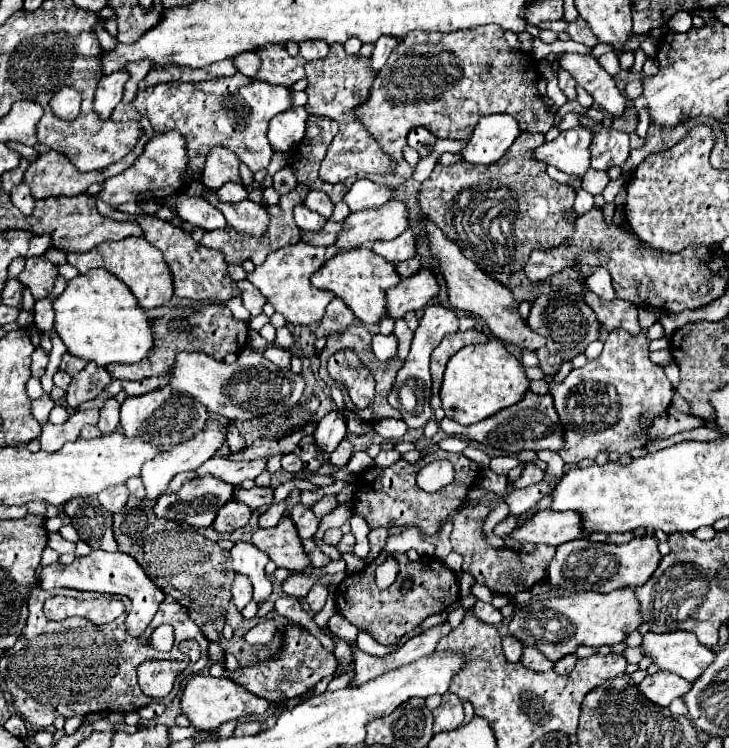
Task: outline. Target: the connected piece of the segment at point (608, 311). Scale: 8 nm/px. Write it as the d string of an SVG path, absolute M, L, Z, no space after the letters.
M589 289L583 293L583 299L597 313L599 323L607 331L611 331L615 327L623 327L631 335L641 333L641 325L639 325L639 319L637 319L637 307L633 303L627 303L627 301L621 301L621 299L607 303L607 301L599 299L595 293L591 293Z

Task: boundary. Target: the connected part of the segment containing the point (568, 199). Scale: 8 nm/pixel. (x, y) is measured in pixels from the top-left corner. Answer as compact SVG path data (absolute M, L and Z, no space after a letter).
M521 133L519 139L515 139L515 143L507 149L507 155L495 163L471 165L461 161L449 167L435 165L429 179L421 183L419 205L427 219L431 219L447 235L447 239L455 241L465 257L469 257L489 275L521 271L533 249L557 247L573 231L573 223L565 221L563 211L573 207L575 191L569 185L553 181L547 175L547 165L531 157L535 147L543 145L543 141L545 139L541 133Z

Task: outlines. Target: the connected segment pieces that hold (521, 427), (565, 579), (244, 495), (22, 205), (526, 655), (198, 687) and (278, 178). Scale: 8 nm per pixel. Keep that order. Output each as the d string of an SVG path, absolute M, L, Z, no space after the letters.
M527 391L525 397L519 403L515 403L515 405L511 405L511 407L507 407L507 409L503 409L503 411L499 411L499 413L495 413L495 415L491 415L491 417L475 423L475 425L465 427L465 425L459 425L459 423L445 417L439 423L439 427L447 435L461 435L469 441L477 441L485 447L503 449L503 451L509 451L509 453L519 453L523 449L557 451L563 445L563 427L561 427L559 417L553 409L553 401L551 401L549 393L547 395L537 395L533 391Z
M647 533L643 537L635 537L623 545L607 545L595 543L591 539L577 539L557 547L557 553L547 569L547 581L551 587L561 591L599 591L611 593L621 587L639 587L647 583L647 579L655 573L661 553L657 549L659 541L655 535Z
M253 487L237 491L237 501L243 501L251 509L259 509L273 501L273 487Z
M19 183L13 191L11 191L11 201L13 205L23 211L23 213L31 213L35 199L31 197L31 191L25 187L25 183Z
M525 647L525 649L523 649L521 663L523 663L527 669L533 669L533 671L551 671L551 669L553 669L553 661L549 661L549 659L547 659L539 649L535 649L535 647Z
M193 675L187 683L183 697L181 697L181 713L185 713L191 721L191 725L201 729L217 729L219 725L227 721L235 721L243 715L261 715L269 707L267 701L259 699L257 695L249 693L247 689L239 687L227 677L211 677L211 675Z
M283 167L281 171L275 173L273 177L273 187L283 195L287 191L291 191L293 187L297 185L297 179L295 179L295 171L291 167Z

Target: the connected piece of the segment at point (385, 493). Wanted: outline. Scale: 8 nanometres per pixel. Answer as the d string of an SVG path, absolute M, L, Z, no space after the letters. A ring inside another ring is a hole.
M435 451L431 455L425 455L419 463L407 463L407 461L397 461L391 467L369 467L363 473L359 473L357 481L355 481L355 493L353 493L353 513L361 515L367 525L371 529L377 527L419 527L425 535L433 535L441 529L441 525L453 517L457 511L461 511L465 507L465 495L469 491L469 487L475 485L477 477L479 477L479 465L471 459L467 459L463 453L447 453L447 451ZM439 459L447 459L453 463L455 467L455 479L443 487L437 493L427 493L423 491L415 477L419 473L421 467L439 461Z

